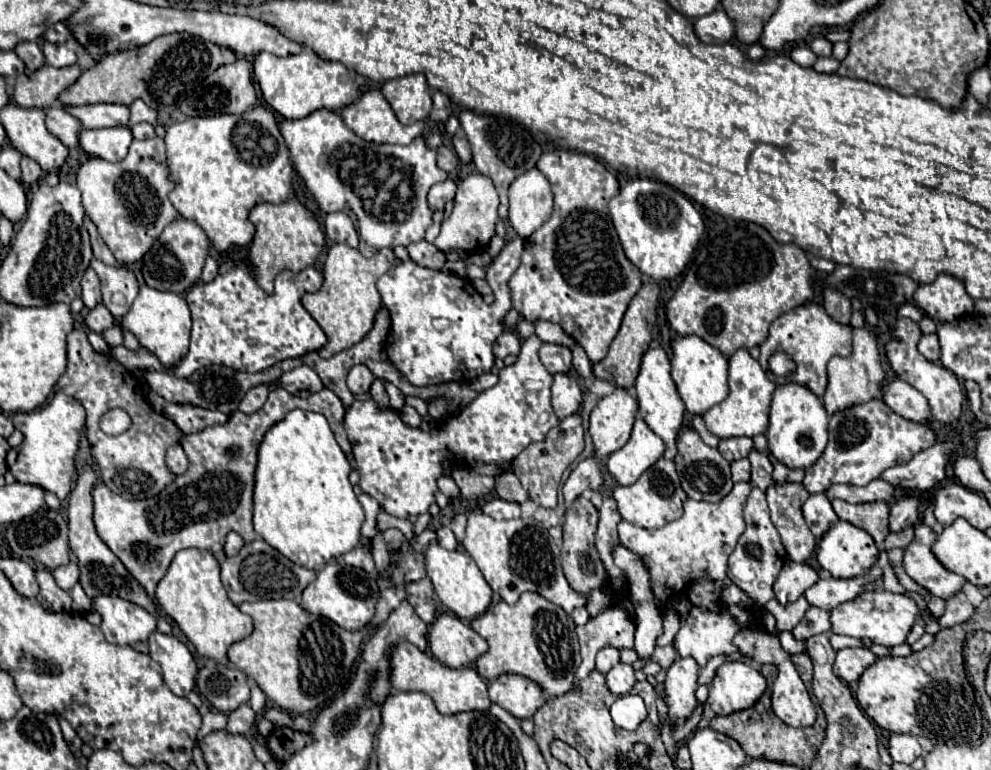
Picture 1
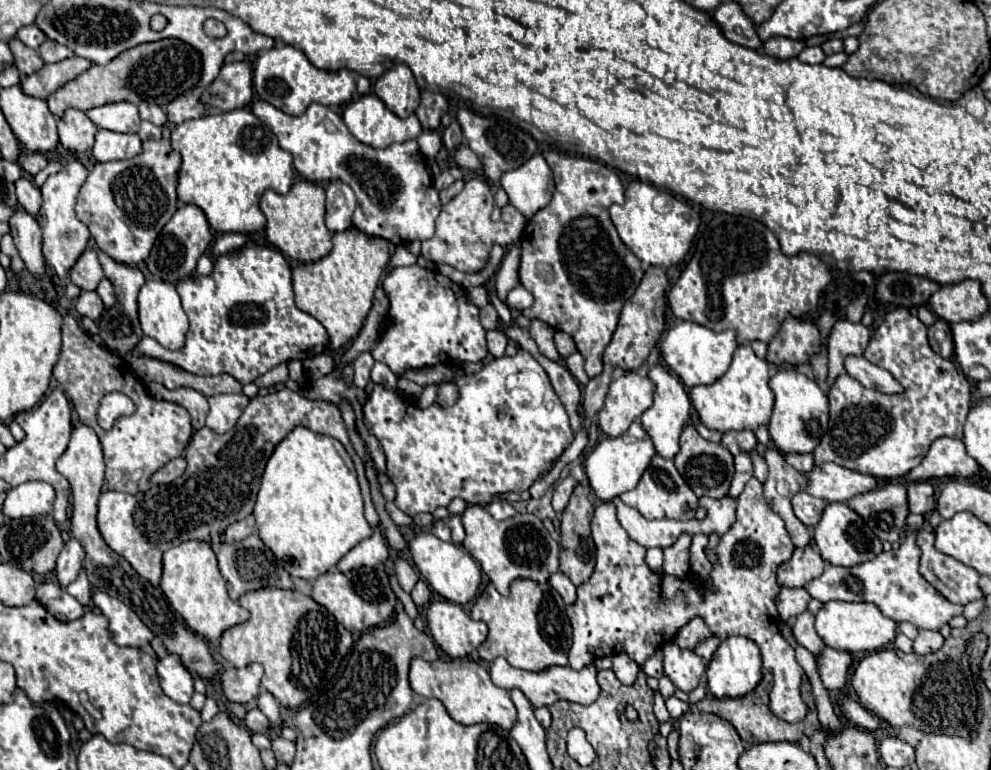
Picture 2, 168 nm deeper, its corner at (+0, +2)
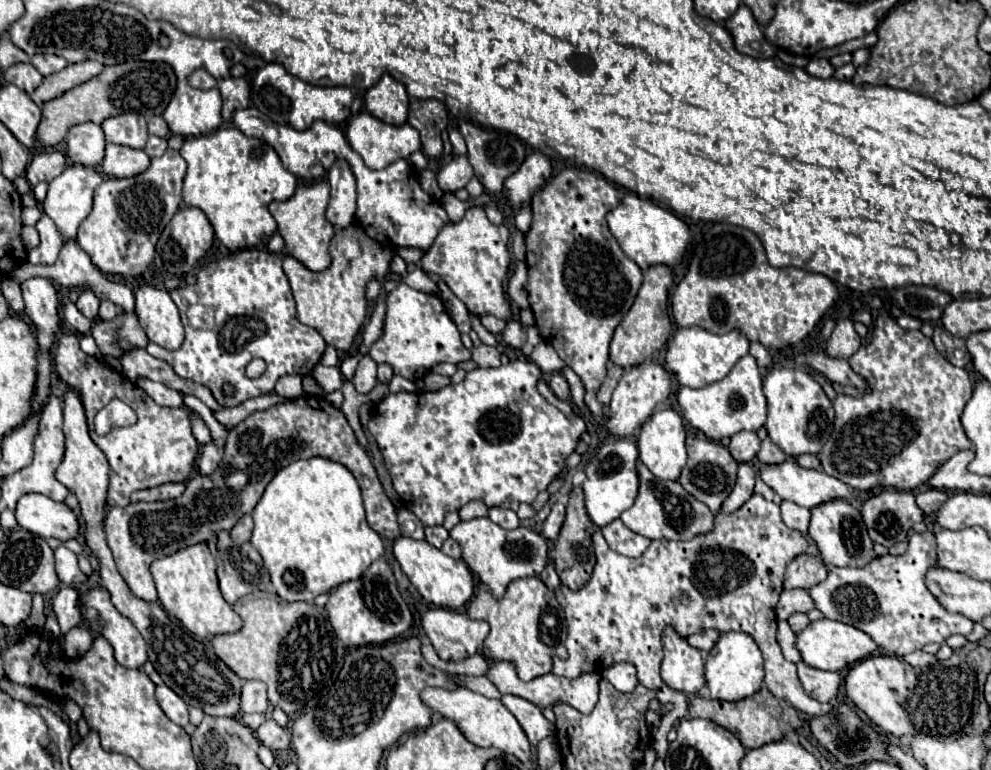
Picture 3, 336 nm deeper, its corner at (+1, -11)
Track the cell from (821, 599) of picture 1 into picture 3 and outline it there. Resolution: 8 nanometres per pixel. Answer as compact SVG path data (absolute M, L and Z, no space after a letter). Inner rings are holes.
M931 532L913 534L903 556L879 556L865 568L831 568L829 576L809 594L825 618L855 624L867 632L887 654L905 656L929 642L945 642L953 634L967 636L973 622L961 614L949 614L925 586L925 572L937 566L937 544Z

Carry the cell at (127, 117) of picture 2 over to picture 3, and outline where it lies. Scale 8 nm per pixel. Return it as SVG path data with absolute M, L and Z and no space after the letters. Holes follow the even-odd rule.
M125 112L121 116L107 118L101 124L105 132L105 140L113 144L123 144L131 148L143 148L147 142L147 132L145 132L145 118L133 112Z

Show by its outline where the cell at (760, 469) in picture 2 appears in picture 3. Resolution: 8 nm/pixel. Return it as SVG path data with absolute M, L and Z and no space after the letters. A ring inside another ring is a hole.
M757 478L757 482L755 482L755 492L761 494L761 496L765 496L767 500L771 500L771 502L775 502L775 504L781 504L781 498L779 498L761 478Z

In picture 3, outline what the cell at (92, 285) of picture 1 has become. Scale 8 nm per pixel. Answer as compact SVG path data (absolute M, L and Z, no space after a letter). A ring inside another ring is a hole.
M65 242L63 244L63 248L61 248L61 252L59 252L59 258L55 260L55 264L29 264L29 262L25 262L21 268L15 268L13 270L13 274L9 274L9 276L5 276L5 278L11 278L11 280L15 280L15 282L25 282L25 280L29 280L29 278L33 278L33 276L45 276L45 278L51 278L53 282L57 282L57 284L61 284L61 286L65 286L65 288L75 288L75 290L81 290L81 288L93 288L93 292L97 292L97 298L99 300L103 300L103 298L107 298L107 300L111 300L111 302L115 302L119 308L125 308L127 312L133 312L135 306L135 296L127 286L123 286L123 284L117 284L117 282L111 282L93 262L91 262L91 258L79 248L79 244L77 242Z

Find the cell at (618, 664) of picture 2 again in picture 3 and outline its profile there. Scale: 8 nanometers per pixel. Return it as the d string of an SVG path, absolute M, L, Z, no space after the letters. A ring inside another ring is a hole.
M619 662L619 664L613 664L611 668L603 670L603 678L607 678L619 692L633 692L637 686L635 668L627 662Z

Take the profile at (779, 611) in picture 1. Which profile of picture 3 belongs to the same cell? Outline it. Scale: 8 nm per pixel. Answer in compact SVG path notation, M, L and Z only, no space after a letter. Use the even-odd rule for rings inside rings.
M783 590L775 612L777 612L779 620L787 620L795 612L807 614L813 608L815 608L815 604L813 604L807 590Z

